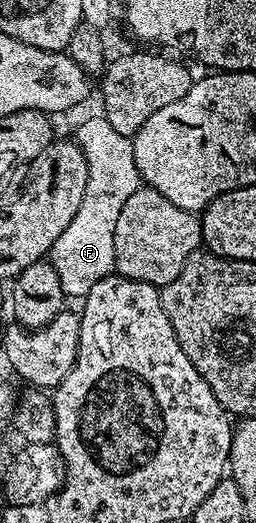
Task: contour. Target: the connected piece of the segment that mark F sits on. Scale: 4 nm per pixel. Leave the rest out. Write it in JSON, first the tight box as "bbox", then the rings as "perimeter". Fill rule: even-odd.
{"bbox":[49,115,141,298],"perimeter":[[[102,115],[89,117],[73,136],[87,156],[88,184],[80,209],[66,226],[65,234],[53,242],[49,259],[61,278],[64,293],[68,297],[83,298],[94,284],[100,284],[116,271],[117,218],[121,218],[129,196],[141,186],[141,177],[135,161],[134,143],[128,137],[117,134],[117,130],[113,130],[113,126]]]}

